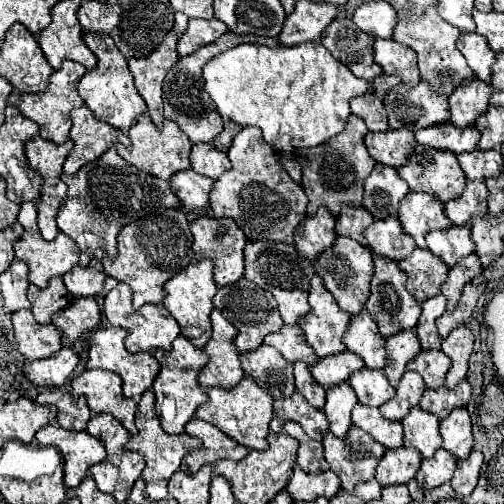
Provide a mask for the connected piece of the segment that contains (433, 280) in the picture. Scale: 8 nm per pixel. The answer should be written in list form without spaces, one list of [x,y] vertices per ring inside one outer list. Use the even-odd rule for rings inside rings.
[[[415,247],[411,255],[401,259],[399,267],[407,273],[407,291],[421,303],[439,295],[439,287],[445,281],[447,267],[443,259],[437,259],[429,249]]]

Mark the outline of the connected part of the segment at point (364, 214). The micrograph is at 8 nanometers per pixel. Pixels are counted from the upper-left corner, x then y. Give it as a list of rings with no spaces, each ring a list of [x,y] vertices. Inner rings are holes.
[[[343,205],[335,219],[337,219],[337,227],[335,227],[337,235],[351,237],[351,239],[359,241],[361,245],[367,245],[365,237],[363,237],[363,229],[373,223],[373,215],[365,207],[361,207],[361,205]]]

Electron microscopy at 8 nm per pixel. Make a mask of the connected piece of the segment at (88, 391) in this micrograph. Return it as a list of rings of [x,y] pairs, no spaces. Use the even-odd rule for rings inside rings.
[[[85,369],[79,377],[71,381],[71,393],[73,397],[85,395],[91,413],[111,413],[125,425],[131,435],[135,435],[137,427],[133,423],[133,415],[137,411],[137,403],[123,397],[121,377],[107,373],[109,371],[103,369]]]

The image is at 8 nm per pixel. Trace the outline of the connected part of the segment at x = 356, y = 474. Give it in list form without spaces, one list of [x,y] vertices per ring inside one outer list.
[[[351,425],[345,439],[327,431],[321,443],[329,469],[339,475],[341,487],[349,491],[357,483],[369,481],[375,475],[377,463],[385,455],[385,447],[355,425]]]

